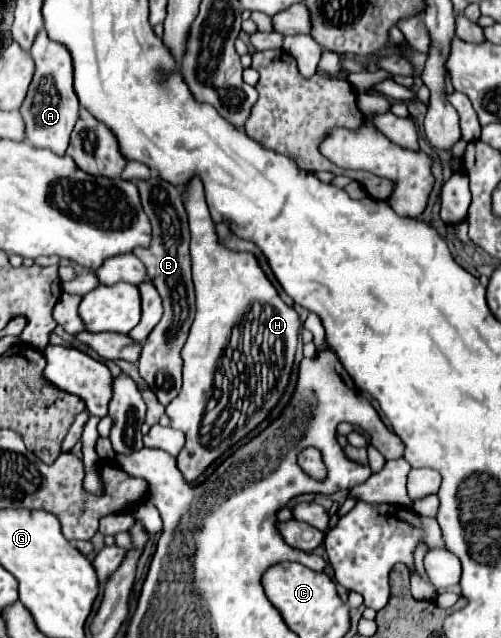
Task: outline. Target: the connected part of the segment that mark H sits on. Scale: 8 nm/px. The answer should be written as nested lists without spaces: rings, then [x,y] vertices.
[[[196,175],[182,195],[192,237],[196,319],[182,349],[184,383],[178,397],[166,407],[166,415],[172,419],[174,429],[186,433],[186,447],[176,461],[184,479],[192,483],[212,461],[264,421],[278,403],[288,385],[302,321],[294,307],[280,299],[254,253],[220,247],[214,231],[216,223],[210,219],[202,181]]]

